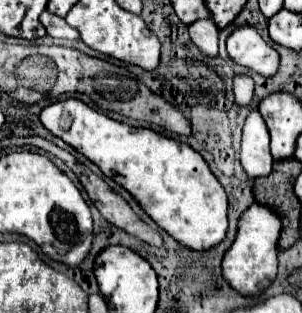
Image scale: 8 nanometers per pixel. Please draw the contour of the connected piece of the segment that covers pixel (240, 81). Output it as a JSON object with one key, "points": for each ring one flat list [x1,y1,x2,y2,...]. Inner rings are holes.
{"points":[[236,74,234,76,234,96,236,96,236,104,240,106,248,106,254,94,254,82,248,74]]}

